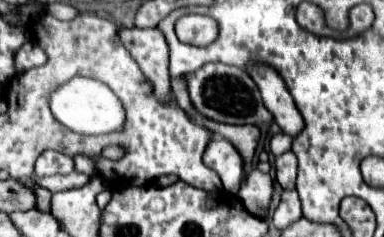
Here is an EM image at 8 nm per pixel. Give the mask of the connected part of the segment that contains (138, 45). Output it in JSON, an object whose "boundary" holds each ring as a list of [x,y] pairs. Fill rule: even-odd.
{"boundary":[[[121,28],[121,42],[137,60],[143,74],[153,82],[155,94],[171,98],[171,76],[167,68],[169,48],[159,28]]]}

